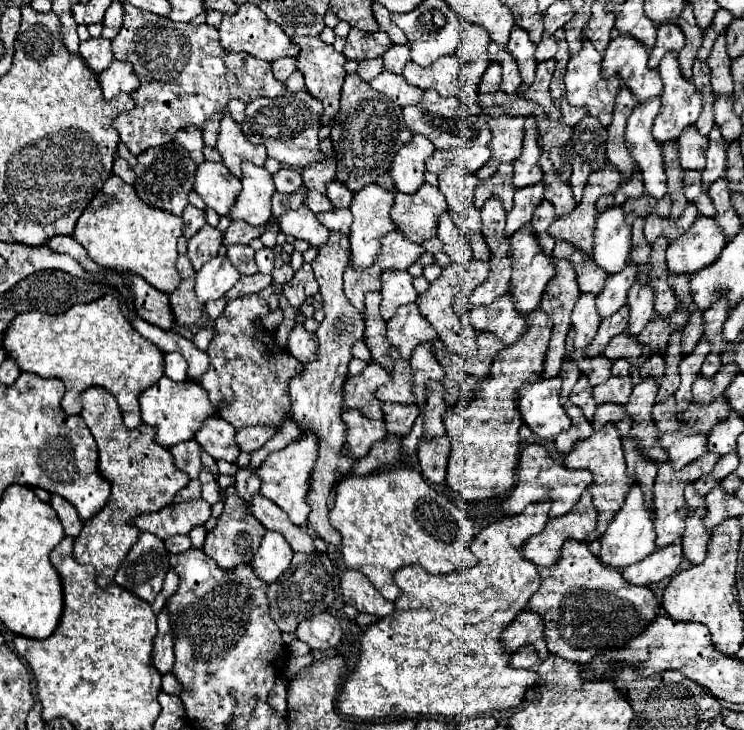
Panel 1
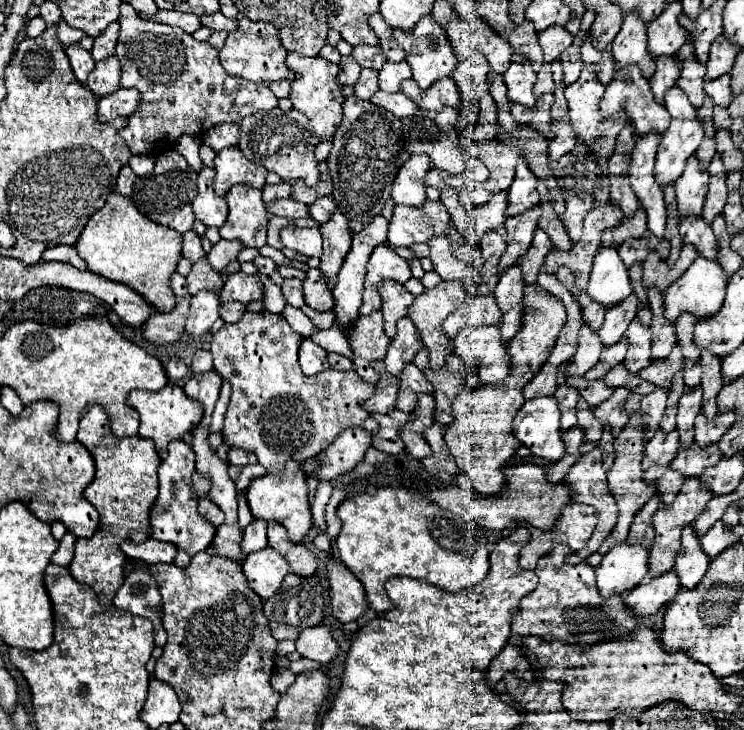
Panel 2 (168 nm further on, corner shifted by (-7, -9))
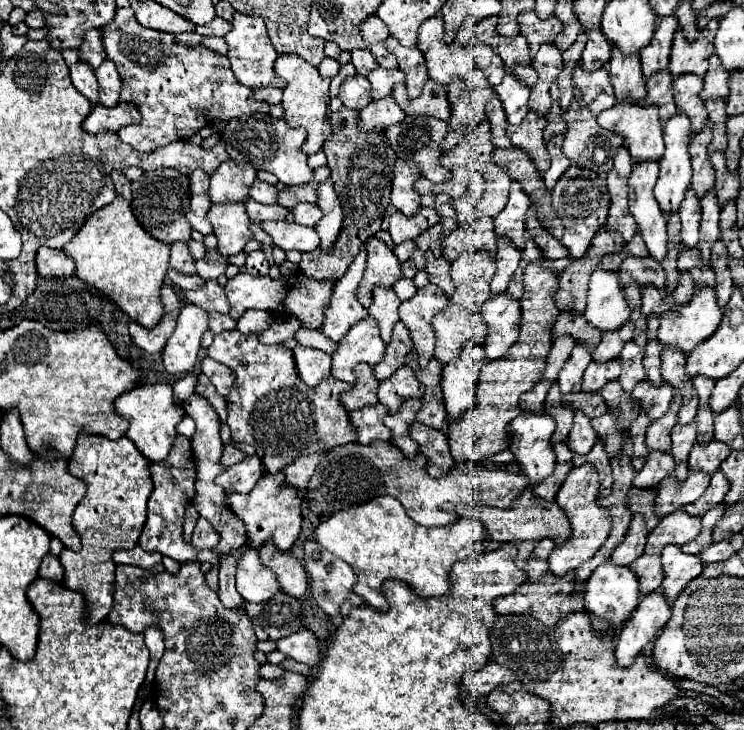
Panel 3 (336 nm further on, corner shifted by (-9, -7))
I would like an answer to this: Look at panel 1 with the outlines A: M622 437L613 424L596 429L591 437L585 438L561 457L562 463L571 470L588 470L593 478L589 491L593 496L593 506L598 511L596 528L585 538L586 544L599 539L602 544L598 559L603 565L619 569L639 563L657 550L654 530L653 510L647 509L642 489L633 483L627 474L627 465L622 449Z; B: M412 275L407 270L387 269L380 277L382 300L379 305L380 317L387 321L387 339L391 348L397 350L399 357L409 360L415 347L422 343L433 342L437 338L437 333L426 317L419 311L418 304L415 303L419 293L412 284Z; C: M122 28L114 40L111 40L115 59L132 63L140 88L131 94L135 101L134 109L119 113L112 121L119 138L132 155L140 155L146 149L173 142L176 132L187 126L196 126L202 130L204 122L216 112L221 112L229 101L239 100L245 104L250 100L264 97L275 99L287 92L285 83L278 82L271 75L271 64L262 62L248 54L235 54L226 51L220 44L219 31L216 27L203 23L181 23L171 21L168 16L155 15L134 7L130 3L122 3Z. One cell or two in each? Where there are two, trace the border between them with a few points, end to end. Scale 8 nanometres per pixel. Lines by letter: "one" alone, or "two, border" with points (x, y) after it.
A: two, border (633, 483), (627, 490), (621, 506), (599, 536), (599, 539)
B: two, border (414, 302), (401, 305), (387, 321)
C: one

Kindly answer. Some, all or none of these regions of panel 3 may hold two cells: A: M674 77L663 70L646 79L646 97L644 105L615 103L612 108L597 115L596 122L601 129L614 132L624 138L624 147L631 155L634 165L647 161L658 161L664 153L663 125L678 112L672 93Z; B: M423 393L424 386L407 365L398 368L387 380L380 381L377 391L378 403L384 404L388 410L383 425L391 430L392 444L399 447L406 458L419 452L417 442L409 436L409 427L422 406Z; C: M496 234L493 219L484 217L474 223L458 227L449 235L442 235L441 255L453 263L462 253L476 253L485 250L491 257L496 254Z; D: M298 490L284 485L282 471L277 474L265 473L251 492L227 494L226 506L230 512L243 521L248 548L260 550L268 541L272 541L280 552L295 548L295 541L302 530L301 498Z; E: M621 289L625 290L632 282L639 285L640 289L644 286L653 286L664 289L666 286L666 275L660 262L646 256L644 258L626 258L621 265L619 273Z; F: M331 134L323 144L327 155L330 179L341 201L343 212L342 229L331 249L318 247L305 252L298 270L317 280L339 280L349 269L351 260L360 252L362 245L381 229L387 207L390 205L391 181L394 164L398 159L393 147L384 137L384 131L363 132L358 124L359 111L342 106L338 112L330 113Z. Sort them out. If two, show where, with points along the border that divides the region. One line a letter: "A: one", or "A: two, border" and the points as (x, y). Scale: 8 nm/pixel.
A: two, border (644, 105), (654, 105), (657, 108), (658, 118), (663, 123)
B: two, border (420, 398), (409, 397), (395, 413), (388, 415)
C: one
D: one
E: one
F: one

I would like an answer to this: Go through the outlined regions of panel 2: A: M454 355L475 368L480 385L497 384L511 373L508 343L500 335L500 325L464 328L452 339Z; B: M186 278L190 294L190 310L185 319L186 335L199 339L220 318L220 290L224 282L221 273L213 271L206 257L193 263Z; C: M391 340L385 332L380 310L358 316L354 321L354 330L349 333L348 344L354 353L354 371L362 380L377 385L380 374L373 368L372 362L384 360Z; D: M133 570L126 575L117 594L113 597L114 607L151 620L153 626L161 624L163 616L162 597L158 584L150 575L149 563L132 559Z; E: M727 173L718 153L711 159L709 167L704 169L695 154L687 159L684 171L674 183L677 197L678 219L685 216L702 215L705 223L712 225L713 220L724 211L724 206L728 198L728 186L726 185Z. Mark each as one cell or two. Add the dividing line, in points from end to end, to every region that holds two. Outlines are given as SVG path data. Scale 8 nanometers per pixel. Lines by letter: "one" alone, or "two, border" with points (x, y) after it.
A: one
B: two, border (219, 291), (204, 288), (190, 295)
C: one
D: one
E: two, border (706, 169), (710, 179), (703, 200), (702, 214)

